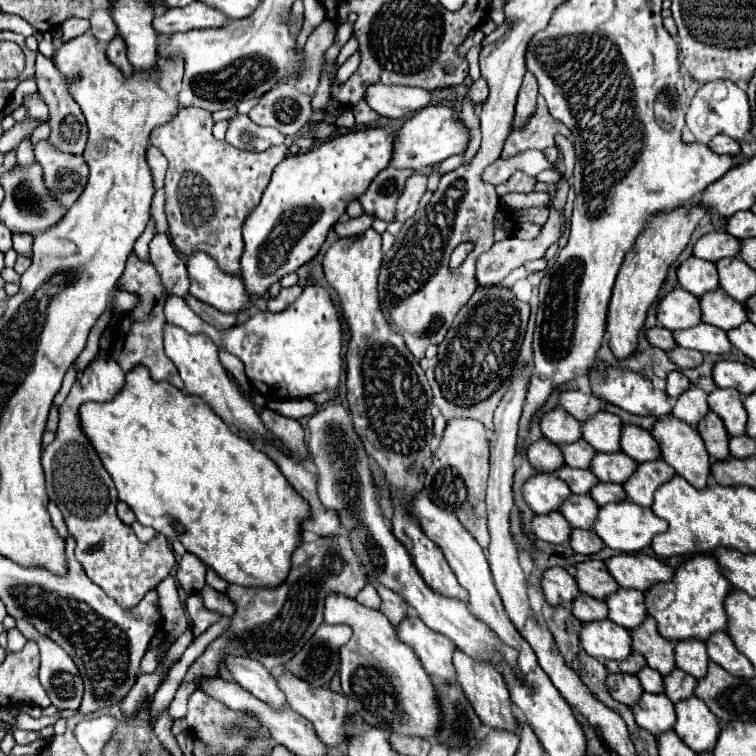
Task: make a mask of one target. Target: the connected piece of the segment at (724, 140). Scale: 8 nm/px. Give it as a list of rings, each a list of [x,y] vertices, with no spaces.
[[[716,136],[710,144],[710,150],[712,152],[716,152],[716,154],[730,154],[730,156],[734,156],[734,158],[738,158],[740,156],[740,144],[736,142],[736,140],[730,140],[728,136]]]

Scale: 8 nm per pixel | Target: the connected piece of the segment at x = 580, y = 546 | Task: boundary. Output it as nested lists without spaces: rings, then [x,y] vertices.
[[[572,530],[570,546],[578,554],[592,556],[592,554],[596,554],[596,552],[600,552],[604,548],[604,542],[592,530]]]

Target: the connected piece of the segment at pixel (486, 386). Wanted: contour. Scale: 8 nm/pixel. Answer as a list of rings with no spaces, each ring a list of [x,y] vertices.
[[[478,286],[472,298],[458,310],[446,340],[440,344],[440,352],[448,348],[448,354],[438,354],[434,370],[442,396],[456,406],[470,408],[490,398],[502,386],[502,380],[510,380],[518,346],[522,346],[526,336],[528,316],[530,304],[520,302],[510,288]]]

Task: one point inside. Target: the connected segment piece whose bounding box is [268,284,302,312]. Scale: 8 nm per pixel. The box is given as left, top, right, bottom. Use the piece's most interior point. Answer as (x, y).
(286, 296)

